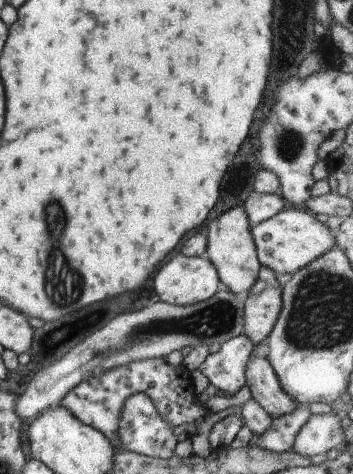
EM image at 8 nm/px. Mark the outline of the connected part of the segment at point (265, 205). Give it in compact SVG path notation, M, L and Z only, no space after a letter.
M250 192L247 200L241 202L249 227L259 224L263 220L273 217L286 207L286 203L278 193Z

